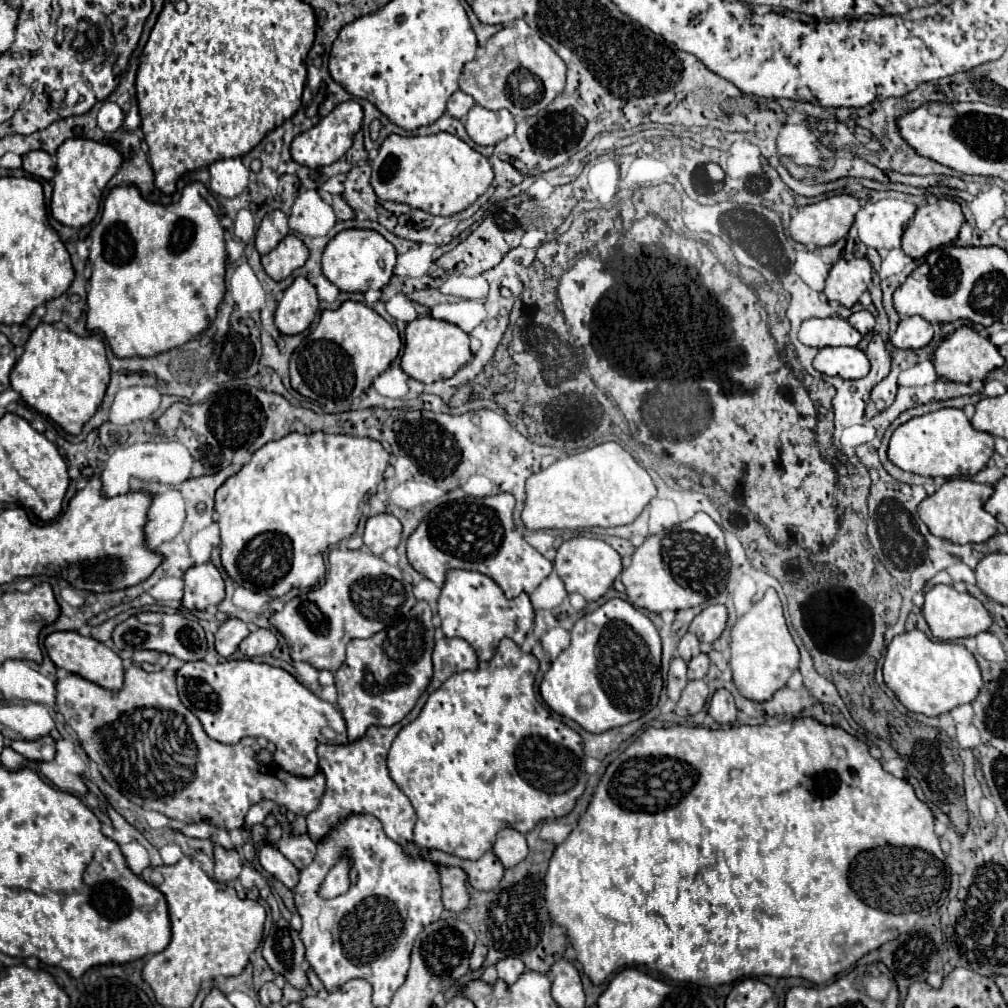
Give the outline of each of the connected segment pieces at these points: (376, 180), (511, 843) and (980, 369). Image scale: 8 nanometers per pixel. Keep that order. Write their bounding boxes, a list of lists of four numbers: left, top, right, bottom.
[[370,132,494,216],[492,828,528,868],[934,326,1004,384]]

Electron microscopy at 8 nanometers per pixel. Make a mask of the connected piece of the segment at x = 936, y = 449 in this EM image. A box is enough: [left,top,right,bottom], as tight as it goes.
[888,408,994,478]

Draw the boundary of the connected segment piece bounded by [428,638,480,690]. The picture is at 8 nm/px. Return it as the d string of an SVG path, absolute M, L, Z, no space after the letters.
M442 638L440 642L436 642L432 662L434 662L434 676L428 690L438 688L448 676L456 672L476 670L480 666L476 652L462 638Z

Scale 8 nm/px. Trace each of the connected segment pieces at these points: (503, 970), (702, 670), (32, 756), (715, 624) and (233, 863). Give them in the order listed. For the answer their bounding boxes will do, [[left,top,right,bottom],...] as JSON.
[[496,958,526,984],[688,654,710,680],[12,736,56,762],[690,604,728,644],[214,844,242,884]]

